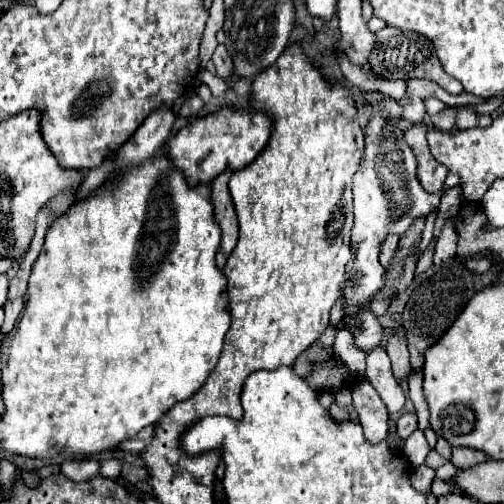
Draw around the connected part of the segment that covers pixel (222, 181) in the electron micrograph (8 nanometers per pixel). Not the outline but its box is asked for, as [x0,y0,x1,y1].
[213,172,239,254]

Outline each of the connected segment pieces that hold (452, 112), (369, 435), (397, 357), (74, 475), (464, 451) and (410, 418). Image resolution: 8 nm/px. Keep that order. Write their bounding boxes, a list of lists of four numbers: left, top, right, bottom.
[[431,107,461,132],[353,380,389,444],[387,328,409,380],[61,458,99,482],[451,446,487,468],[396,412,417,440]]

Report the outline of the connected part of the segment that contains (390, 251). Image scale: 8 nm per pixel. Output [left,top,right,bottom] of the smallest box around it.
[381,234,399,266]

